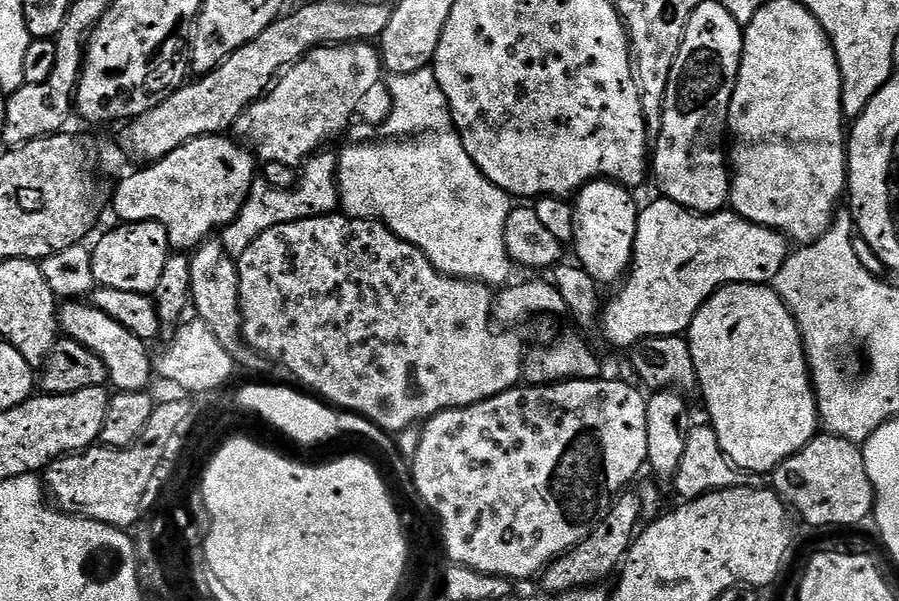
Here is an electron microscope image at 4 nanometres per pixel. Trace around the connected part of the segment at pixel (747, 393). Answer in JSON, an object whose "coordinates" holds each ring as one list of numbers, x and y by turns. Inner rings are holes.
{"coordinates":[[729,284,727,288,720,288,692,317,686,339,692,361,696,367,696,382,699,395,704,395,704,404,708,407,707,419,718,434,718,442,724,453,744,472,772,473,783,460,790,458,798,450,802,450,818,434,821,427,820,411,816,409,816,392,812,389,812,374,808,370,808,356,804,353,804,343,800,337,800,327,784,301,771,287,763,284]]}

